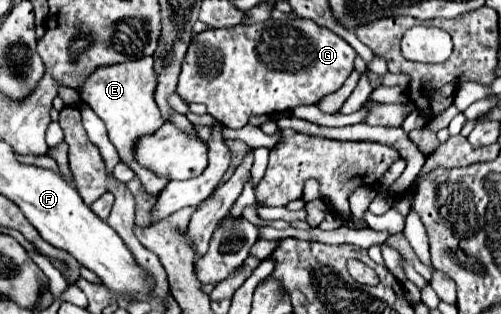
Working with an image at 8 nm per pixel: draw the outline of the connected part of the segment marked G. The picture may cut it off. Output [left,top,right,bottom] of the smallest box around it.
[177,19,355,129]

